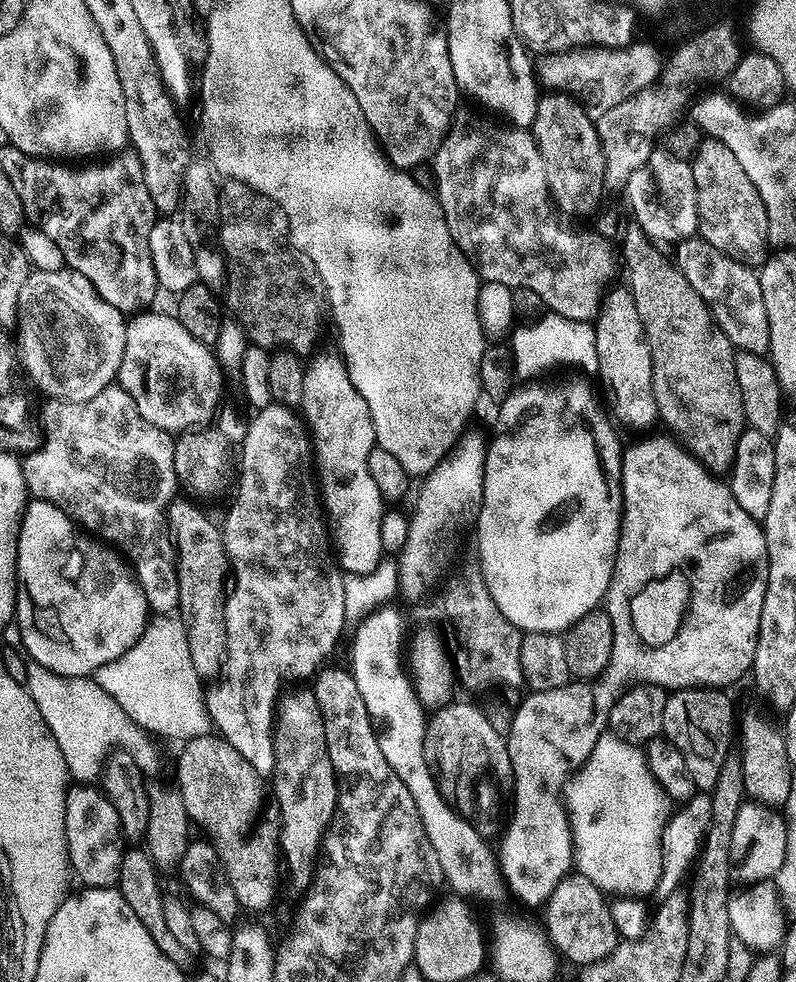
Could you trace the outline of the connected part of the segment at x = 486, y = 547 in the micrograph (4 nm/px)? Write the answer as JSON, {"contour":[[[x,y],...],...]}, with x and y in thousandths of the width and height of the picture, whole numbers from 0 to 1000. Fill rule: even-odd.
{"contour":[[[649,394],[633,408],[626,412],[628,425],[623,428],[623,445],[617,445],[611,470],[608,471],[608,498],[603,520],[595,526],[598,533],[598,558],[603,561],[601,573],[611,589],[611,597],[616,601],[616,609],[631,621],[631,625],[655,645],[695,644],[707,646],[726,634],[734,627],[750,622],[756,612],[764,606],[764,598],[769,592],[769,581],[776,560],[779,547],[779,465],[781,452],[774,449],[771,441],[764,437],[764,432],[756,425],[744,428],[744,436],[734,429],[734,424],[744,424],[749,420],[746,412],[739,408],[734,399],[696,399],[691,395]]]}

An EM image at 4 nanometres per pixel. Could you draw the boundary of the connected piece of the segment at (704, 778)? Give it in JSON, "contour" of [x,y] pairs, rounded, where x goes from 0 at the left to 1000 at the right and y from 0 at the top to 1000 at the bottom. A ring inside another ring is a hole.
{"contour":[[[857,701],[845,704],[832,727],[832,749],[848,760],[871,793],[873,805],[893,808],[907,788],[907,780],[917,768],[915,757],[922,754],[922,725],[913,704],[902,701]]]}

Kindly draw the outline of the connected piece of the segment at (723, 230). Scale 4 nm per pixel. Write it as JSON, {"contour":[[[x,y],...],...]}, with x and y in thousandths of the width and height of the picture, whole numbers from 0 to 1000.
{"contour":[[[884,141],[867,166],[872,177],[872,193],[877,198],[878,239],[892,246],[897,255],[927,267],[941,271],[959,269],[967,260],[962,214],[932,169],[927,169],[927,161],[922,161],[922,157],[917,157],[917,153],[912,153],[912,149],[902,144]]]}

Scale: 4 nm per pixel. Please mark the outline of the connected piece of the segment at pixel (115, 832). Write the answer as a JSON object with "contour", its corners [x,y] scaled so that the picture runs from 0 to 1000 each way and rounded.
{"contour":[[[106,796],[89,799],[83,811],[82,838],[85,878],[94,895],[109,904],[142,903],[149,897],[156,862],[147,827],[128,804]]]}

